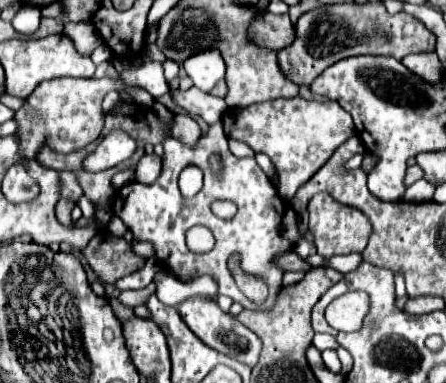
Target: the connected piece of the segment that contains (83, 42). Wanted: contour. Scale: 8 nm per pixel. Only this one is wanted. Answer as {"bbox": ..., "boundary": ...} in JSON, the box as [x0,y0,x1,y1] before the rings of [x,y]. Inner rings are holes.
{"bbox":[63,21,101,55],"boundary":[[[69,21],[69,23],[65,23],[63,33],[75,43],[77,51],[83,55],[91,55],[93,49],[97,45],[101,45],[101,37],[91,21],[87,21],[87,23],[71,23]]]}

